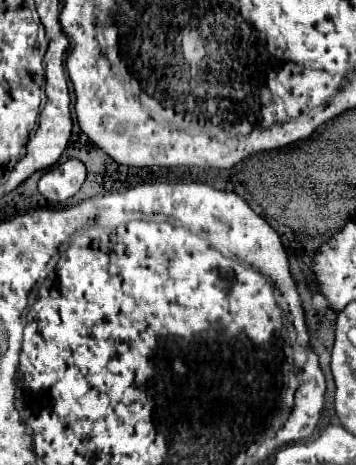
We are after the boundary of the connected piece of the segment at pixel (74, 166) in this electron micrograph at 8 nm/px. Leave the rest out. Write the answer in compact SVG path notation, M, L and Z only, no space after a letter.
M68 159L50 167L38 181L38 191L50 201L66 201L76 195L86 179L86 167L78 159Z

